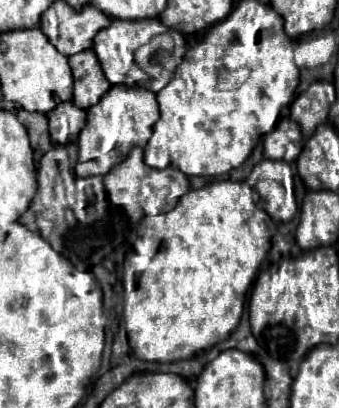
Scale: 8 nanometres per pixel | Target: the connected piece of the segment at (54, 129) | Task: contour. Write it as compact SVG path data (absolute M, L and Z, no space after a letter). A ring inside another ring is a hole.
M65 101L57 105L51 113L47 113L49 119L49 133L51 141L55 145L75 143L81 127L85 127L85 111L75 107L71 101ZM73 107L73 109L71 109Z

